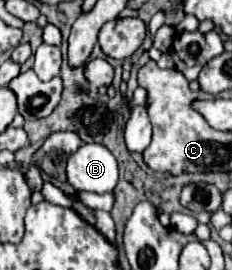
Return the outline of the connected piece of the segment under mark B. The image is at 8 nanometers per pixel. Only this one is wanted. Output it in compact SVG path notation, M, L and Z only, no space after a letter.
M82 144L66 164L68 182L76 190L106 194L118 182L118 164L112 152L100 144Z

